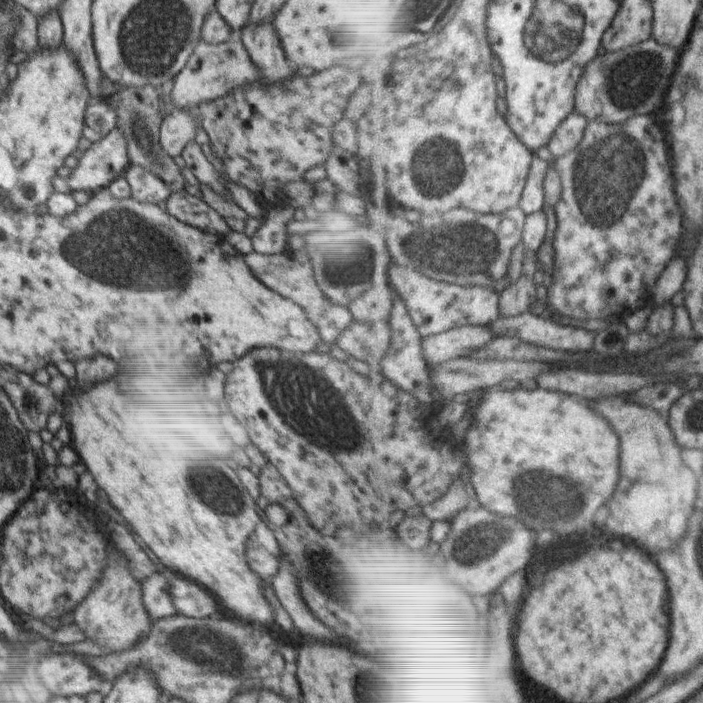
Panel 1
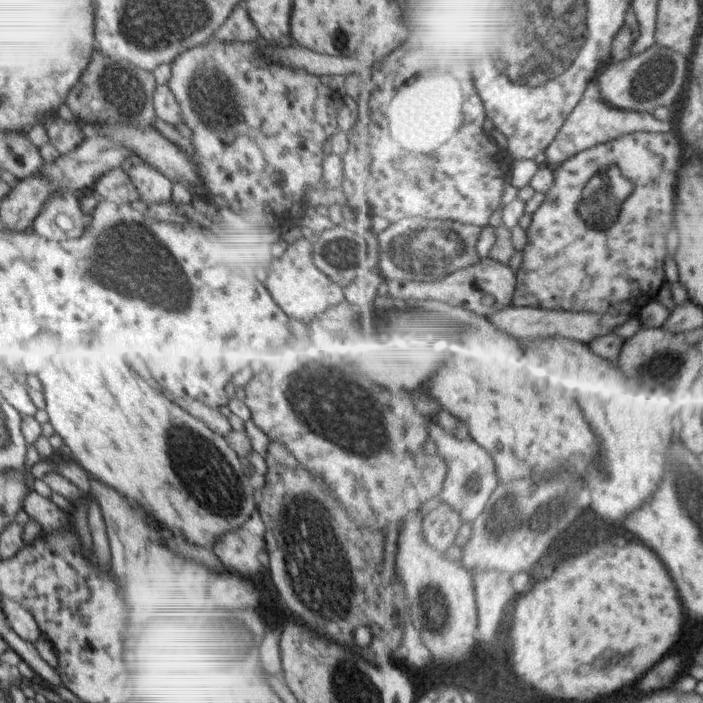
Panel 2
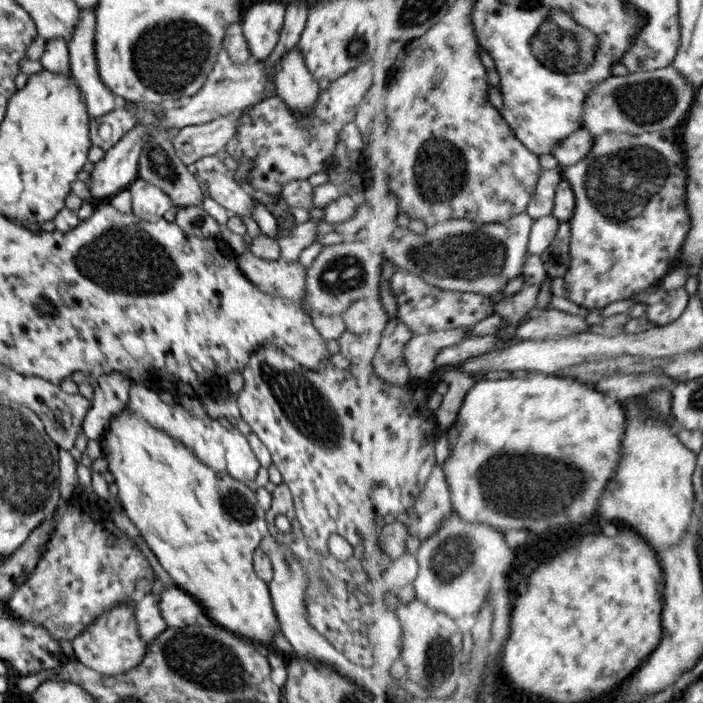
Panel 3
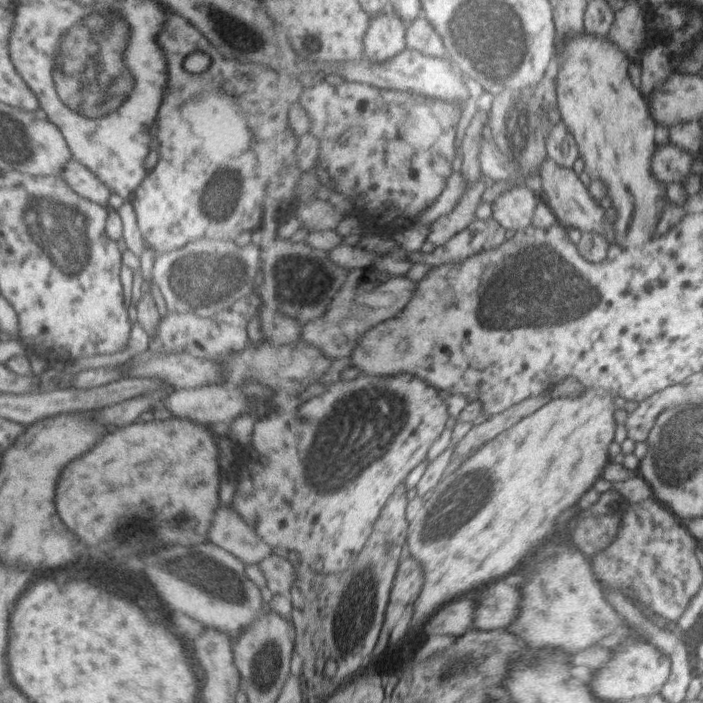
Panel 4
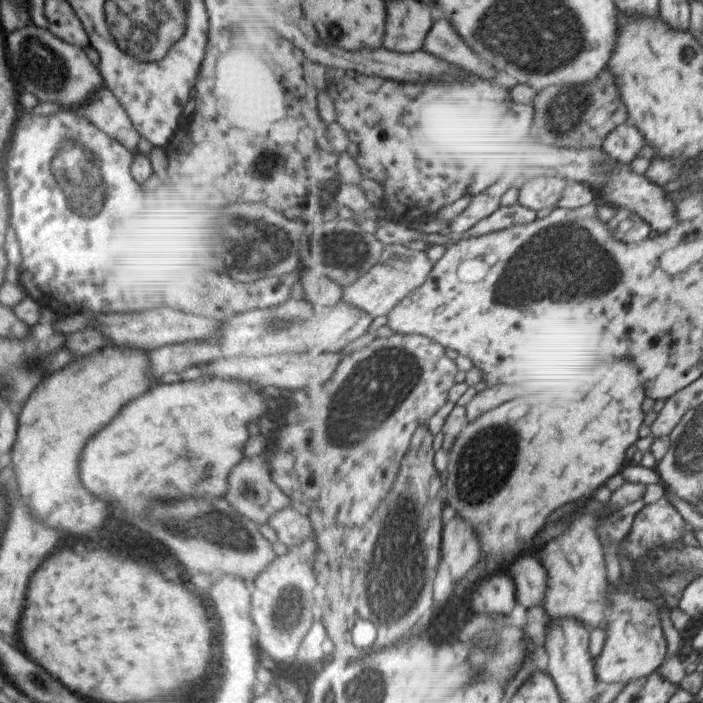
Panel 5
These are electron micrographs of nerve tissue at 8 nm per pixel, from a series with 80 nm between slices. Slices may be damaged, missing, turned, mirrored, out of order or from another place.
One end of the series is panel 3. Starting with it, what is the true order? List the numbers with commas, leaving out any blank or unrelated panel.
3, 1, 4, 5, 2

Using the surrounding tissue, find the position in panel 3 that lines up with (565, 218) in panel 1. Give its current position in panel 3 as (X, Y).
(576, 220)

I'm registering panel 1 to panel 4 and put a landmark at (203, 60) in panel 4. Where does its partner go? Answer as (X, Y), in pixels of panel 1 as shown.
(459, 25)

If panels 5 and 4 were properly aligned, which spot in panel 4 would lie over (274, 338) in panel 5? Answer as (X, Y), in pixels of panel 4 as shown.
(239, 373)

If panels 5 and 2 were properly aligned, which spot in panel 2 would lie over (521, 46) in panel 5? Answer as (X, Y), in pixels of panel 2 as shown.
(166, 29)

